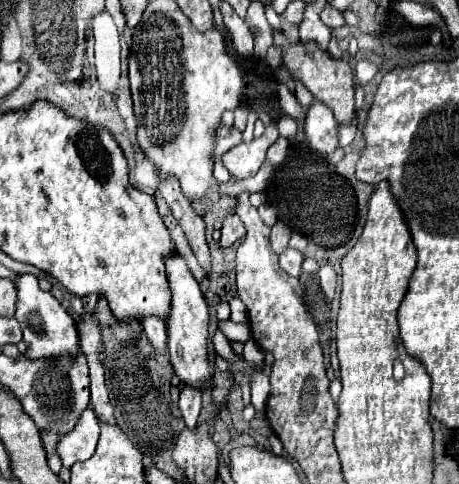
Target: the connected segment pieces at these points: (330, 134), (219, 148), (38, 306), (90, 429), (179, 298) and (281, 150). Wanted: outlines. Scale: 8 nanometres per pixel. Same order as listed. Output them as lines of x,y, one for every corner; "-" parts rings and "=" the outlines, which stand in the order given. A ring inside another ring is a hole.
313,102
313,106
307,110
305,136
315,152
331,154
339,148
339,124
333,118
331,108
321,102
=
219,122
217,126
217,146
213,150
215,158
221,158
229,148
237,146
241,142
241,132
233,126
225,126
223,122
=
17,274
15,278
17,288
17,310
15,318
21,324
23,340
27,344
27,358
45,358
45,356
59,356
59,354
77,354
79,350
79,336
75,320
65,312
61,302
51,294
39,288
37,276
33,274
=
91,408
81,414
77,428
65,436
61,436
57,452
65,468
71,468
79,460
87,460
93,456
99,440
99,420
=
171,252
165,256
167,266
167,278
169,278
169,290
171,290
171,310
165,320
167,324
167,348
171,356
171,364
175,368
175,374
193,388
203,390
205,384
211,378
211,366
207,360
207,324
209,324
209,312
207,302
201,292
199,282
193,278
191,270
187,268
185,260
179,256
179,252
=
277,138
269,150
267,150
267,162
271,164
281,164
285,160
285,154
287,154
287,140
285,138

